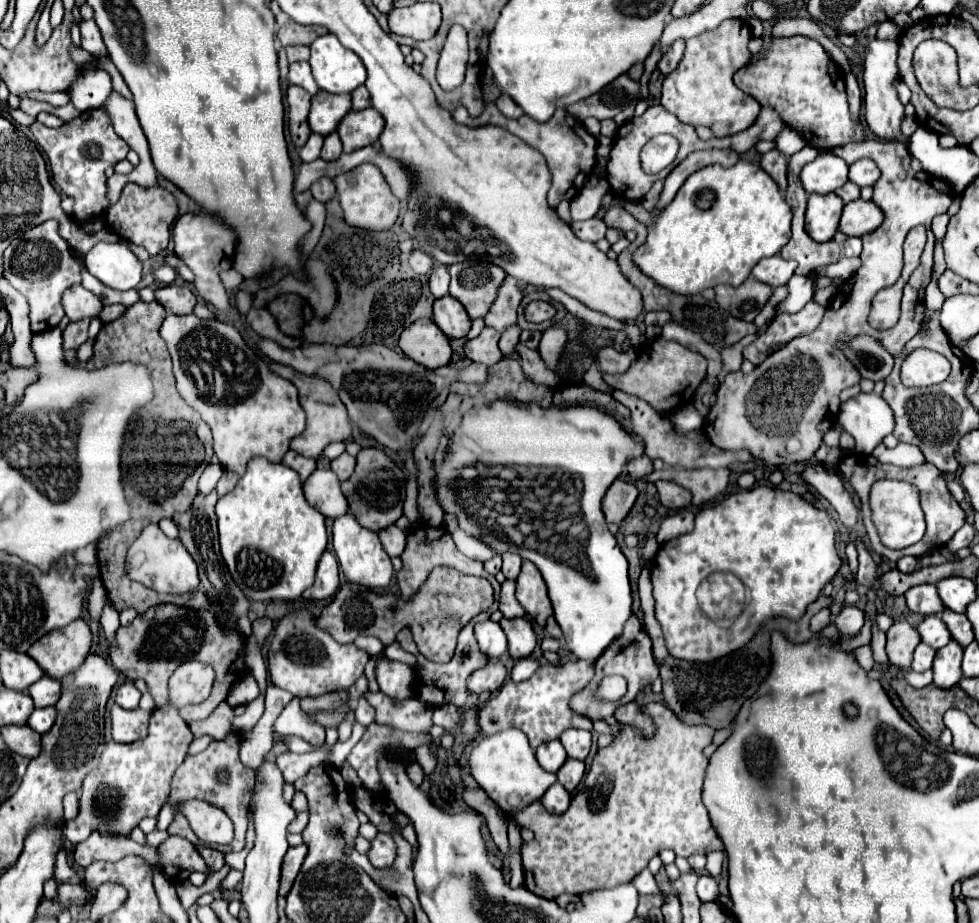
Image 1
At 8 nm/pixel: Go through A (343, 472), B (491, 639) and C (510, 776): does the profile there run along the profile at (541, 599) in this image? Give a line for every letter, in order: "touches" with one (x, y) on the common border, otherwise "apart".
A: apart
B: apart
C: apart

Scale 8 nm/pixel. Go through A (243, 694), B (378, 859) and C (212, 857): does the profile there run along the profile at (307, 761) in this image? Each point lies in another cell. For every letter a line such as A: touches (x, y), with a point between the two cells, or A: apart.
A: apart
B: apart
C: apart

